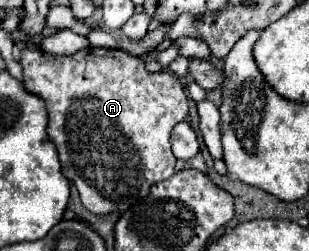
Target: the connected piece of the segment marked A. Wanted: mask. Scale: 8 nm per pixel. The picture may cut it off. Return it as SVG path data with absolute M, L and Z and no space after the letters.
M88 46L84 50L78 50L70 56L54 56L54 54L46 54L42 50L24 50L22 52L22 60L20 60L22 68L24 68L24 88L30 92L30 94L36 94L40 96L44 102L46 102L46 108L48 108L48 116L50 116L50 122L48 122L48 138L54 142L56 150L58 150L58 156L60 156L60 162L62 162L62 174L78 188L80 192L80 200L84 204L84 208L92 214L112 214L112 212L126 212L134 202L138 200L144 200L144 196L150 194L150 188L152 184L160 182L160 180L166 180L174 174L174 164L176 164L176 158L172 154L172 148L170 148L170 132L172 128L182 122L186 116L188 116L188 96L186 92L182 90L182 84L178 82L178 78L172 74L172 72L148 72L144 68L144 62L142 58L138 56L132 56L124 50L110 50L110 48L94 48L94 46Z

